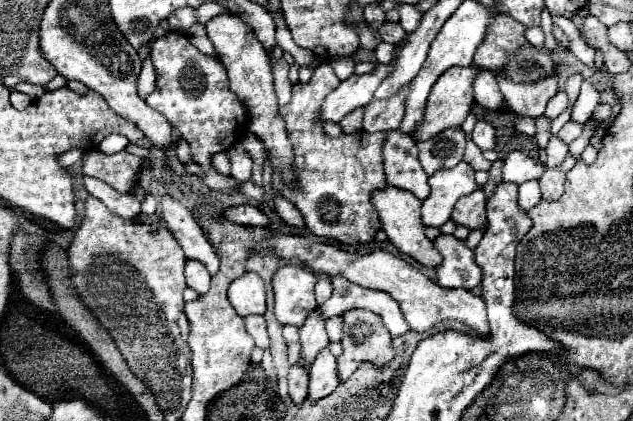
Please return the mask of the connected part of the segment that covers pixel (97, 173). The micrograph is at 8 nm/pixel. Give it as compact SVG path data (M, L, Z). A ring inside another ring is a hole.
M89 150L81 158L83 174L93 176L109 184L119 192L129 192L137 182L137 170L141 164L139 156L131 156L127 152L119 152L113 156L105 156L99 150Z

